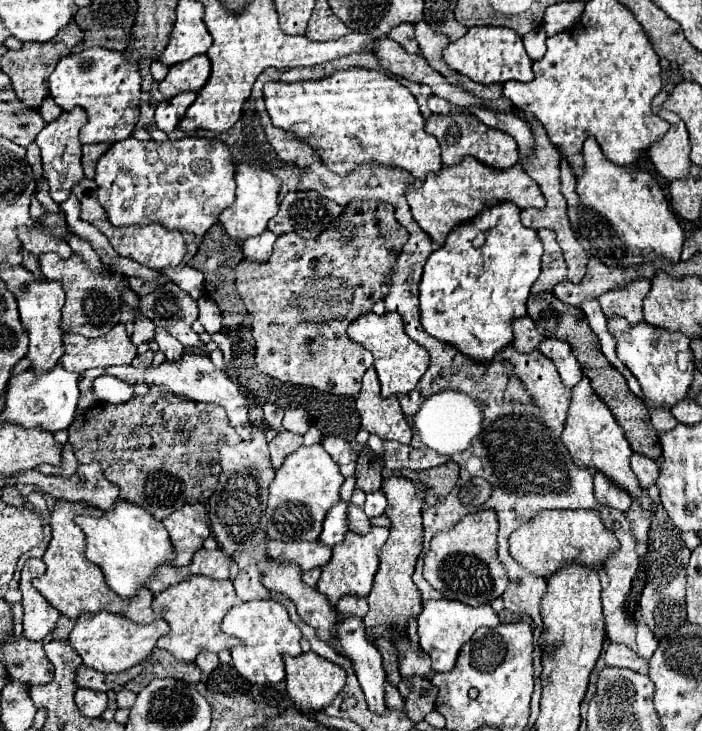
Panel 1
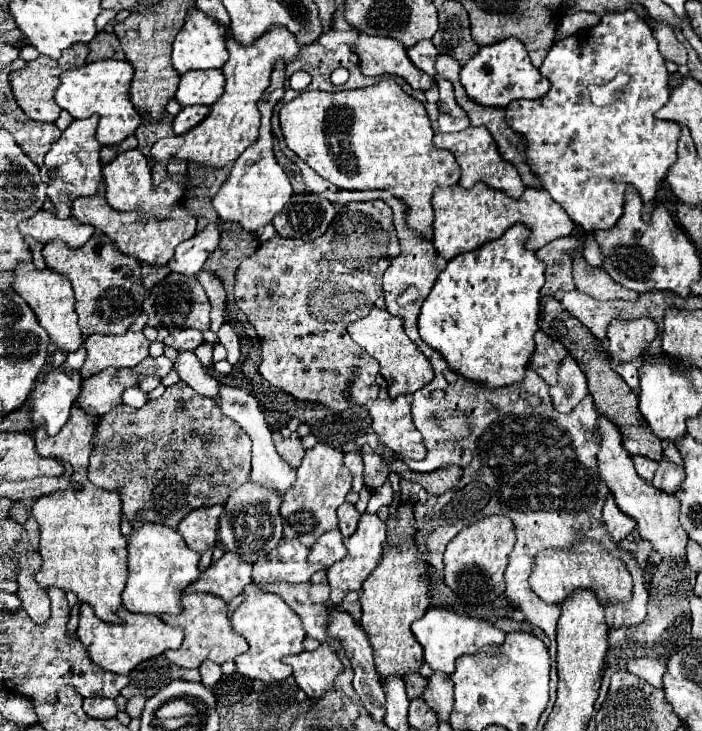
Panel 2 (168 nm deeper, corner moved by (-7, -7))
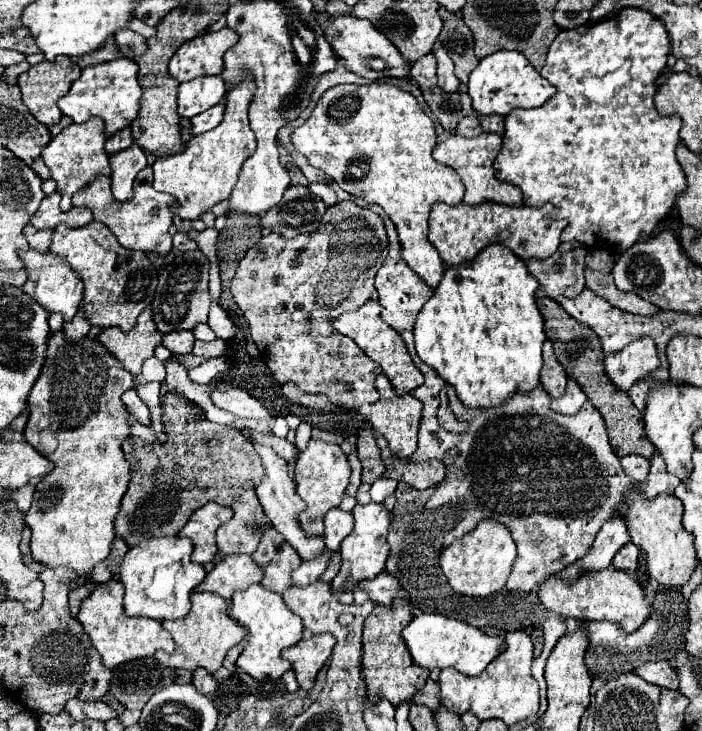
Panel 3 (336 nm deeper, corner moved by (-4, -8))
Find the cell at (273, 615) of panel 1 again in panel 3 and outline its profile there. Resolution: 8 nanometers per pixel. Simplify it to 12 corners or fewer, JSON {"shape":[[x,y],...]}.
{"shape":[[262,584],[238,590],[232,618],[248,630],[236,664],[256,680],[292,668],[280,652],[302,620]]}

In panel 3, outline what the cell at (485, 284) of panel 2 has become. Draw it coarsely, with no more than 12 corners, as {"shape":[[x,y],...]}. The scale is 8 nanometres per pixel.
{"shape":[[492,244],[444,272],[420,360],[468,408],[540,384],[536,278]]}

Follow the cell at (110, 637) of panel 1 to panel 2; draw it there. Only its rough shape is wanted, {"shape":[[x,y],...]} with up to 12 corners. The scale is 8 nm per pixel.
{"shape":[[81,605],[77,637],[105,671],[129,675],[177,649],[183,631],[127,613],[109,625]]}

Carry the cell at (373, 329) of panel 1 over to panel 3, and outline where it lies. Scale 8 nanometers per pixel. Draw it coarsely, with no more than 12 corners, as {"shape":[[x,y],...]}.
{"shape":[[368,300],[332,320],[396,388],[408,394],[424,382],[402,336]]}

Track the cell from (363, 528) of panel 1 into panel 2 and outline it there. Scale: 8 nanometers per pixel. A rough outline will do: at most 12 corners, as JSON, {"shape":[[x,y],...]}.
{"shape":[[343,503],[337,509],[341,535],[353,535],[361,513],[355,505]]}

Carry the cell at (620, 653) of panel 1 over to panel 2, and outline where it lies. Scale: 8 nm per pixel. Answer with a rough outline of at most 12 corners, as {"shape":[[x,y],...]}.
{"shape":[[651,657],[631,659],[627,671],[661,687],[665,665]]}

